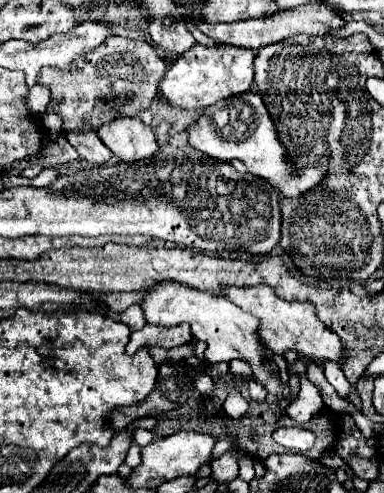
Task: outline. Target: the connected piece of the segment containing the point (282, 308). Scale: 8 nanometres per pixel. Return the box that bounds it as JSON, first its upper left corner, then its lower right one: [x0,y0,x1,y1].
[225,285,343,363]

